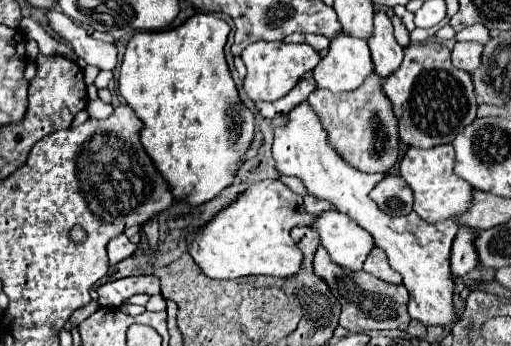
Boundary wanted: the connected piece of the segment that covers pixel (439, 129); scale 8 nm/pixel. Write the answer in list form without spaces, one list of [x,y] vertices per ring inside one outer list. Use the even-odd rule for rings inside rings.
[[[440,42],[410,44],[404,50],[404,62],[398,68],[398,72],[394,72],[394,76],[384,80],[382,92],[392,102],[394,116],[398,118],[398,124],[400,124],[400,140],[412,148],[434,148],[440,144],[450,144],[456,138],[456,134],[460,134],[468,124],[472,124],[478,110],[470,74],[464,70],[458,70],[450,62],[450,50]]]

